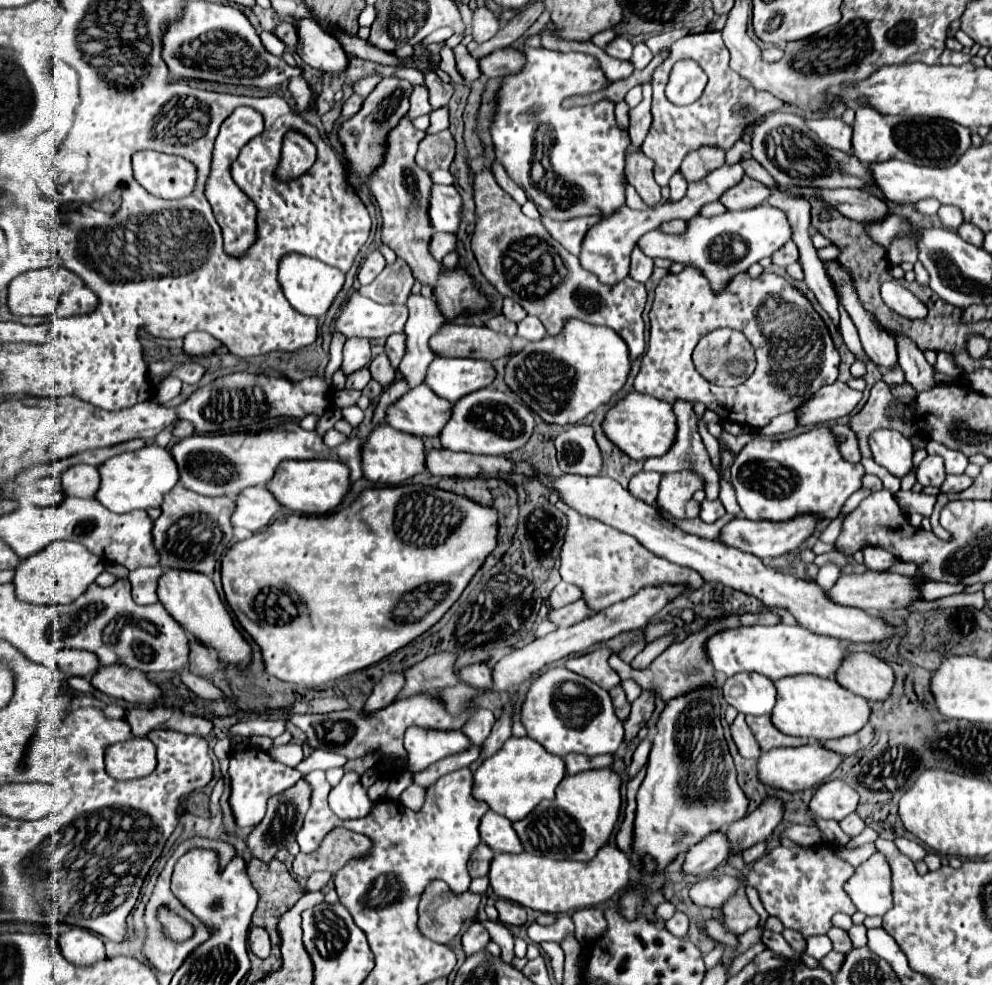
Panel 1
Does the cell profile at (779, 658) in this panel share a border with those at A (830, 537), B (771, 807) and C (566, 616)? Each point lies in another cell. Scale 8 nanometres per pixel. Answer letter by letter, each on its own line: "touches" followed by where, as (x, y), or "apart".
A: apart
B: apart
C: apart

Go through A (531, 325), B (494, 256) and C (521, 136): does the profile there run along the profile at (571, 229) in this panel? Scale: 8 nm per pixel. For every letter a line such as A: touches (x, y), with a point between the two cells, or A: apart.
A: apart
B: touches (557, 241)
C: touches (573, 218)

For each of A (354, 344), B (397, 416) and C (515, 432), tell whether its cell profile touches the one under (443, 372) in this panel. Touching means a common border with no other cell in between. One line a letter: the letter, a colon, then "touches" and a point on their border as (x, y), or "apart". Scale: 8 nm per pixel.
A: apart
B: touches (435, 393)
C: touches (471, 392)

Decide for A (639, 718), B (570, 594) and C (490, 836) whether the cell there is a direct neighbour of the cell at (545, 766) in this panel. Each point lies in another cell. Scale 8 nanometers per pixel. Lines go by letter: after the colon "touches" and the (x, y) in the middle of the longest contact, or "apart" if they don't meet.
A: apart
B: apart
C: touches (502, 815)

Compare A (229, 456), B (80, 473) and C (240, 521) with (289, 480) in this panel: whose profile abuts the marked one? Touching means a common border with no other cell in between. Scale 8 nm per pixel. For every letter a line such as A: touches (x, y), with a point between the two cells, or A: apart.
A: touches (313, 459)
B: apart
C: touches (273, 496)

